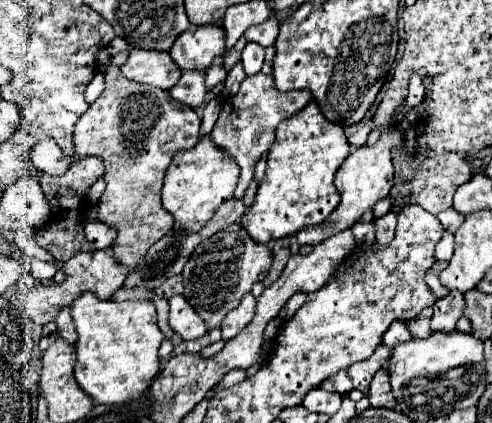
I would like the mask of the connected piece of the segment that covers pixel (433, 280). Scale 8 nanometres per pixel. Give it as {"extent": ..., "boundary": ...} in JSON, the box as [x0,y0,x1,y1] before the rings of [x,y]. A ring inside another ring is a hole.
{"extent":[425,261,449,297],"boundary":[[[435,261],[433,263],[433,267],[427,271],[427,275],[425,275],[425,283],[427,283],[427,287],[437,295],[437,297],[445,297],[449,291],[439,283],[439,273],[441,273],[441,269],[445,269],[447,267],[447,261]]]}

